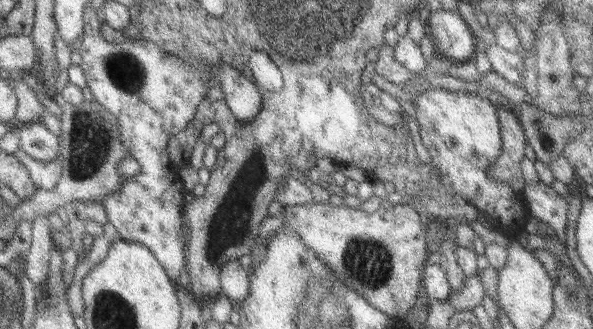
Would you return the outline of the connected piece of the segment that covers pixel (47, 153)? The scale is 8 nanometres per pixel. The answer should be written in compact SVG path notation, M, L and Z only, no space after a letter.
M40 122L23 124L16 130L18 149L37 162L49 162L60 156L57 136Z

